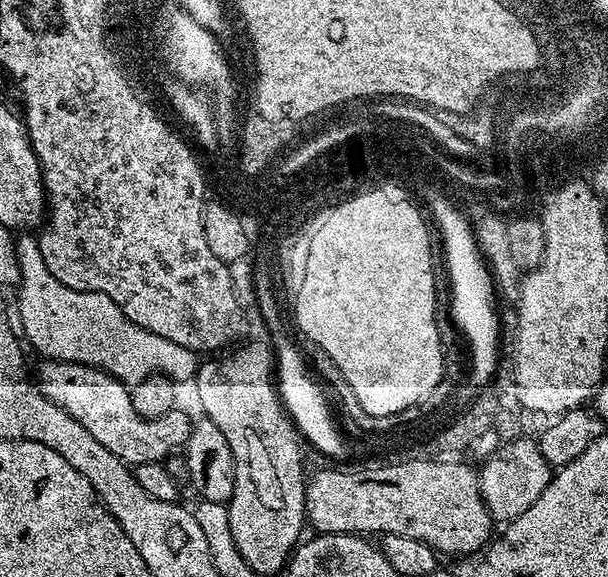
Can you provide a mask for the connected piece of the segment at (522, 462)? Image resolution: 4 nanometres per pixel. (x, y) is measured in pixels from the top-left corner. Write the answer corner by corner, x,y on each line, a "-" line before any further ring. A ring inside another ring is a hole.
519,435
514,441
502,443
493,454
481,462
478,469
480,491
490,512
491,522
509,523
515,521
520,515
524,515
524,511
528,511
528,507
532,507
532,503
536,503
536,499
540,499
540,491
544,491
544,487
548,487
551,476
552,466
544,459
537,440
529,441
526,435

